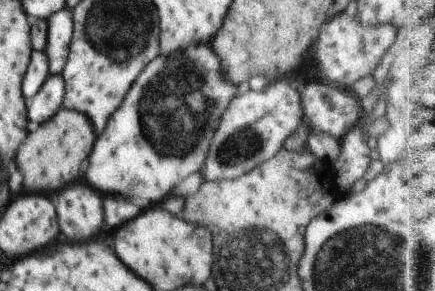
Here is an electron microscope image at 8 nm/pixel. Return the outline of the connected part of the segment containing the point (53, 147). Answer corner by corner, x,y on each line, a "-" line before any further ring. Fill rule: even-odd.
64,106
60,108
56,116
30,132
26,142
22,142
16,152
16,162
24,176
24,188
30,192
50,192
62,188
72,180
78,180
80,168
84,160
89,158
96,137
94,127
85,114
68,110

